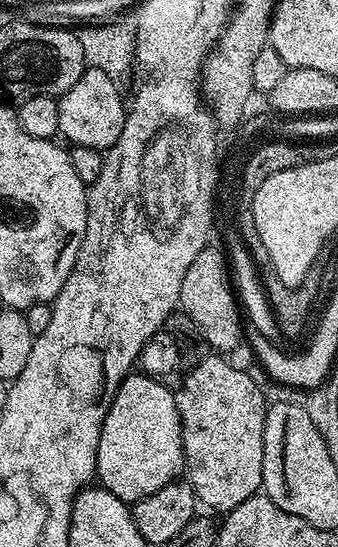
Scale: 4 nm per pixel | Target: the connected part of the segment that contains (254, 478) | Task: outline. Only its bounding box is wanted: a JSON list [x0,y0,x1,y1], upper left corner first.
[177,355,269,511]

